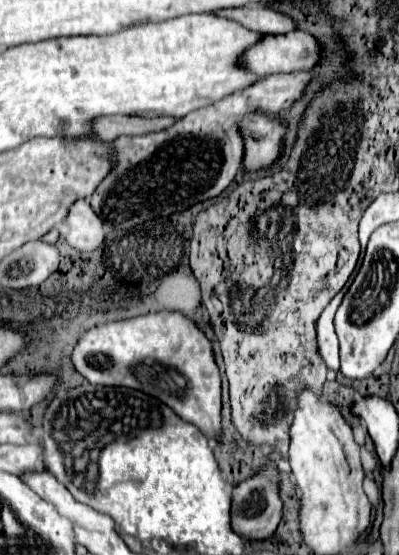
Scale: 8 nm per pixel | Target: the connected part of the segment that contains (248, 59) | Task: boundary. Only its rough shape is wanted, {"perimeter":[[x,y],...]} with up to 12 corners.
{"perimeter":[[270,34],[242,56],[258,76],[312,70],[320,42]]}

